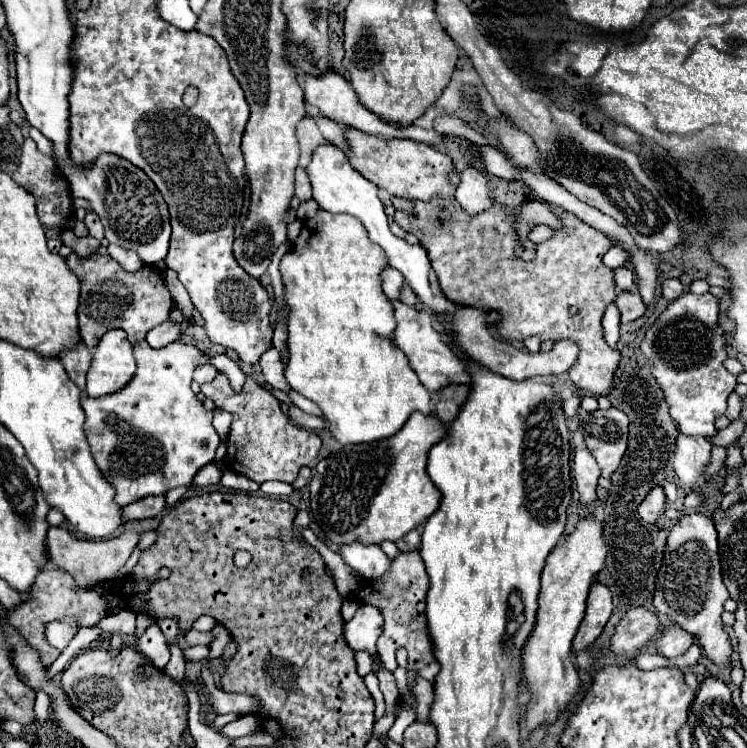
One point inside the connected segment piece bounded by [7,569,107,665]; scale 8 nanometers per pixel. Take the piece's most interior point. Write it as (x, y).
(53, 597)

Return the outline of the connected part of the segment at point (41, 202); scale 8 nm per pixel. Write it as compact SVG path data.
M31 137L25 139L23 143L23 155L21 155L21 163L19 169L11 175L13 181L17 185L21 185L23 189L27 189L29 193L33 193L33 197L37 199L37 217L43 225L47 227L55 227L55 229L65 229L67 227L67 219L73 213L73 205L71 205L71 195L69 195L69 185L65 175L59 171L59 167L55 165L55 161L49 155L43 155L37 151L37 145Z

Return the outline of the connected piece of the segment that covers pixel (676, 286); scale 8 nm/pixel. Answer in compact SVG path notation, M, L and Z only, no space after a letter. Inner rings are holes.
M665 279L663 285L661 285L661 295L663 295L667 301L675 301L675 299L679 299L683 293L685 293L685 287L681 285L679 279Z

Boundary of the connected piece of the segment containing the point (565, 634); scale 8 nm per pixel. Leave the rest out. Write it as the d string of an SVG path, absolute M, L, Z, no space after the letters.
M593 515L581 519L575 525L573 533L567 535L547 557L547 565L541 573L537 625L523 649L523 683L527 691L537 699L535 703L525 707L525 725L531 731L539 725L553 723L565 711L567 703L579 689L579 675L575 671L575 665L571 663L571 643L585 615L589 587L605 567L605 557L607 543L603 539L603 525Z

